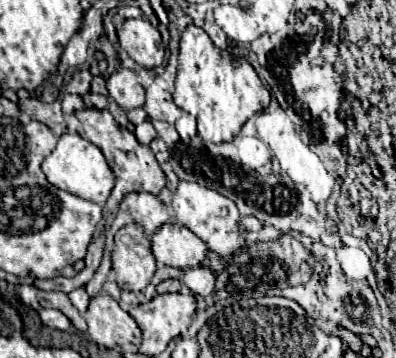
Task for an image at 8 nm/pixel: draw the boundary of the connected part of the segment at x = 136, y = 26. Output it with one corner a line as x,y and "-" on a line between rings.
146,17
126,19
118,31
120,47
142,67
154,69
164,63
162,35

